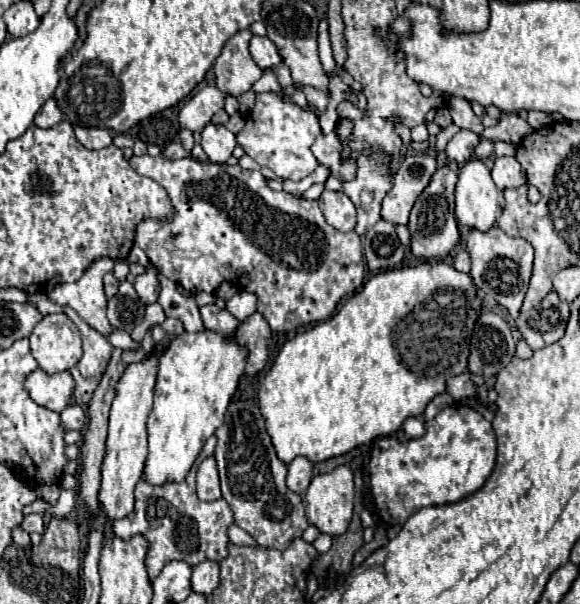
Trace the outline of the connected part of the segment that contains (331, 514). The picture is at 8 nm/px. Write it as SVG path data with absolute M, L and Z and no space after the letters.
M340 465L330 473L316 475L304 495L304 507L308 521L320 529L320 533L328 533L332 537L342 535L348 529L354 507L354 475L348 467Z

